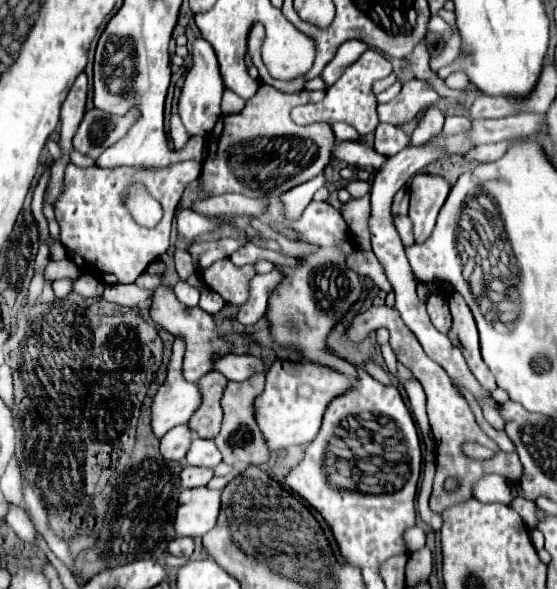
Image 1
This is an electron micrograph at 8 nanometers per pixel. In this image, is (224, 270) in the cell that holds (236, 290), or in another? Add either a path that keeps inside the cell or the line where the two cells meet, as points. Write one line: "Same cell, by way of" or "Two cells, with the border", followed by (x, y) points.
Same cell, by way of (226, 281)

